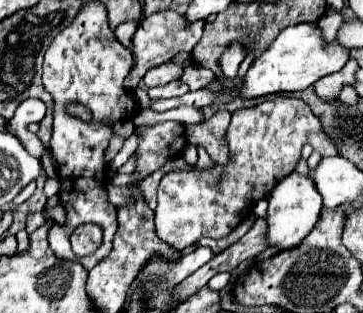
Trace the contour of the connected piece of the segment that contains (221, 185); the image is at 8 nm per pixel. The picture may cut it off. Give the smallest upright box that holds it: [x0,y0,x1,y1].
[156,96,336,250]

